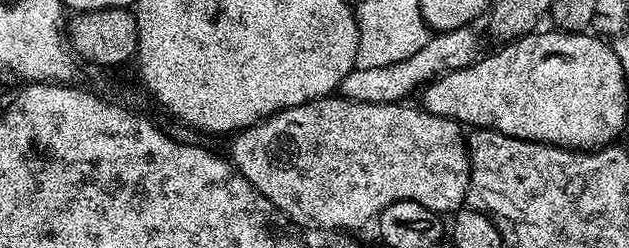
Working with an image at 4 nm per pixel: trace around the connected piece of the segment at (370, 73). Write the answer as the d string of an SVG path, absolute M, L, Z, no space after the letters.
M471 25L462 26L448 33L437 33L414 56L404 58L393 66L382 68L353 68L340 82L339 93L352 102L365 102L375 106L400 104L412 93L450 70L461 70L463 66L471 66L477 61L480 50L480 38Z

